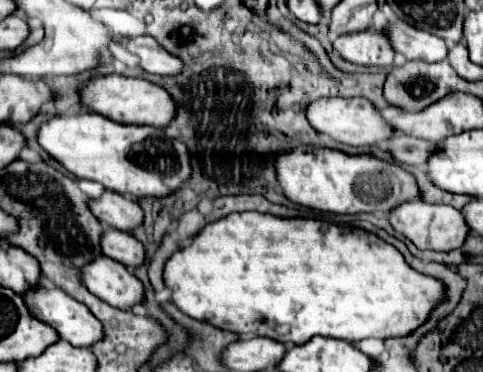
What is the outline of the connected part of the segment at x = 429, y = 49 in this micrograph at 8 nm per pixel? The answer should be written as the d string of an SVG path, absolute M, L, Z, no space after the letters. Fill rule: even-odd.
M397 21L395 25L389 25L387 29L391 35L393 49L397 53L403 53L407 59L419 59L425 63L437 63L447 59L449 47L441 37L409 27L403 21Z

